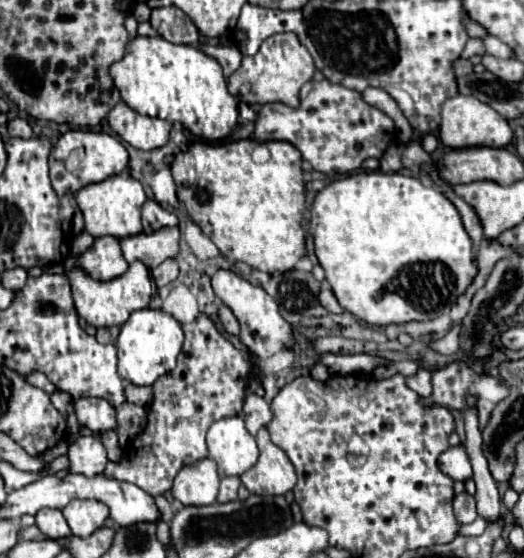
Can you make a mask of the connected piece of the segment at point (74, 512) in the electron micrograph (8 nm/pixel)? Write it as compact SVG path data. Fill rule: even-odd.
M70 501L70 505L66 505L62 509L72 535L76 537L88 537L92 535L96 529L100 529L108 517L108 509L104 503L100 501Z

